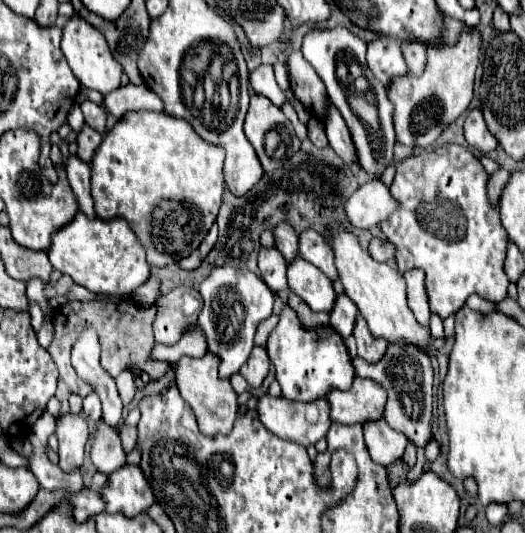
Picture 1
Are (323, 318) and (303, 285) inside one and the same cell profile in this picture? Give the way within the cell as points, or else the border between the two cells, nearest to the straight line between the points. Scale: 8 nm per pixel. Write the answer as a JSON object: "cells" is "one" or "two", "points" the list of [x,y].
{"cells":"two","points":[[288,292],[295,293],[296,295],[298,295],[299,298],[302,298],[308,304],[308,307],[312,309],[312,311],[330,312]]}

